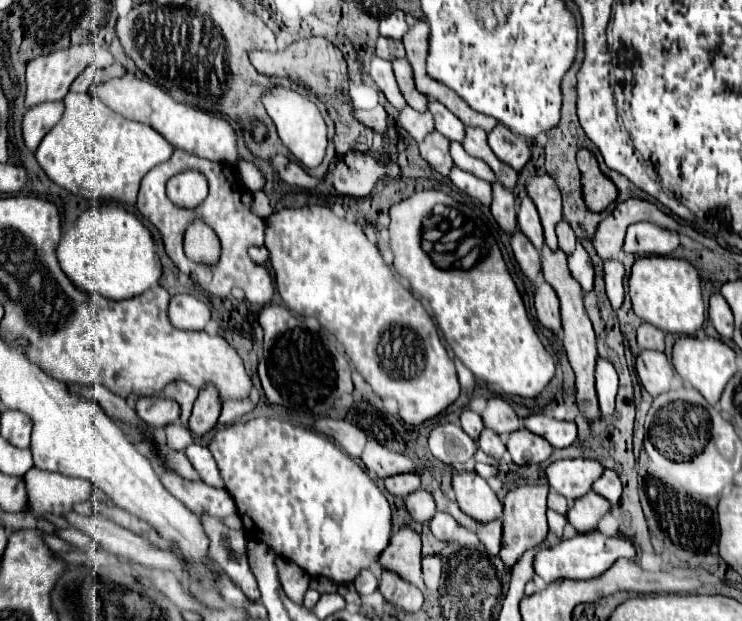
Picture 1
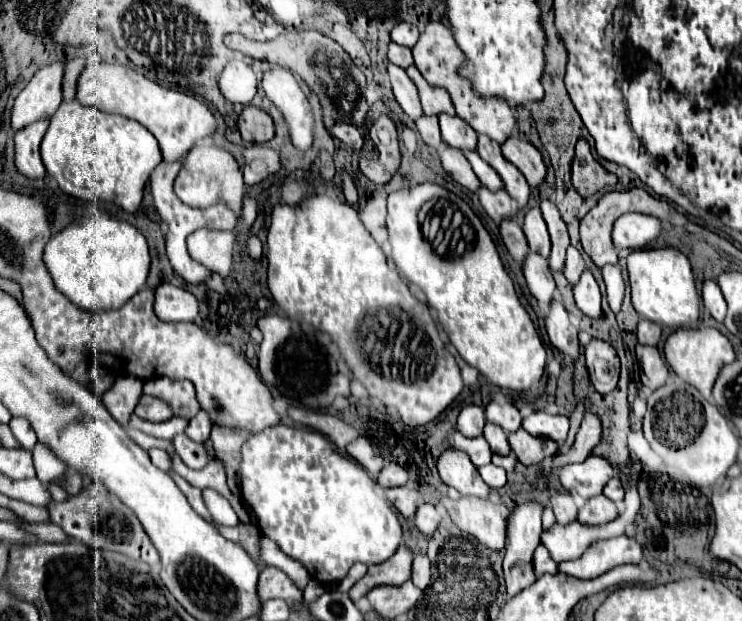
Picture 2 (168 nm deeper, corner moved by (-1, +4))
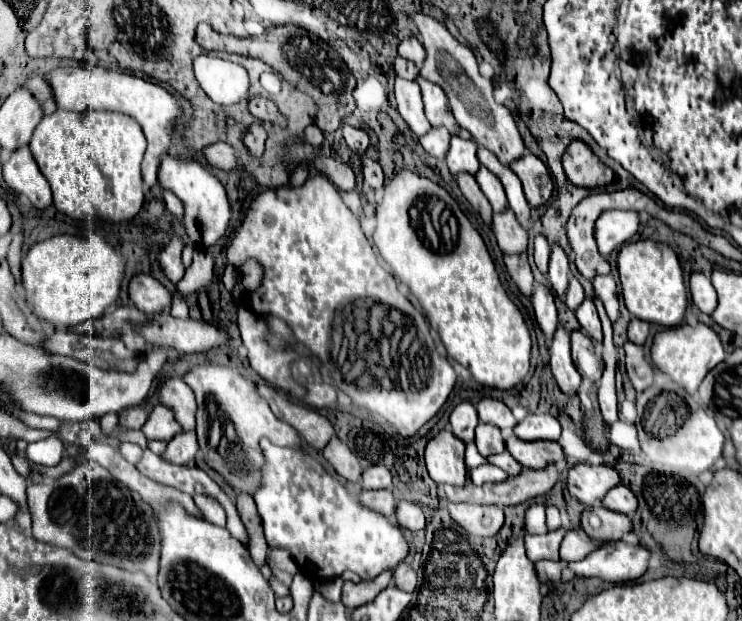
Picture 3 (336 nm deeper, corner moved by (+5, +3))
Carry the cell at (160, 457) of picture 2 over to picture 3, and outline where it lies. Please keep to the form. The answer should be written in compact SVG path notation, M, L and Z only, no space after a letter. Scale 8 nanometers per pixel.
M121 443L119 445L119 453L133 465L141 459L141 447L135 445L135 443Z

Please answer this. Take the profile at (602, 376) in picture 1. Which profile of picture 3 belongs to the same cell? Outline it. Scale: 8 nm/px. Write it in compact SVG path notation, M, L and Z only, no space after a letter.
M575 329L571 331L571 357L577 367L577 371L591 381L597 381L603 373L603 359L599 355L597 345L591 337L587 337L583 331Z

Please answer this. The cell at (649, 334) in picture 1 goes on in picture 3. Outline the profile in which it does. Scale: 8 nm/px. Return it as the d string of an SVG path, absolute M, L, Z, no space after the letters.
M633 317L631 323L629 323L629 329L627 329L627 337L629 337L633 343L643 345L645 339L647 339L647 335L649 335L649 323Z

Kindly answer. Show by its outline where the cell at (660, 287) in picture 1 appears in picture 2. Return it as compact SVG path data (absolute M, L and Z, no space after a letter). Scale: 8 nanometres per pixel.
M651 248L635 250L627 258L629 284L633 308L639 316L669 328L693 328L699 322L699 294L695 288L695 278L691 264L683 252L677 248Z

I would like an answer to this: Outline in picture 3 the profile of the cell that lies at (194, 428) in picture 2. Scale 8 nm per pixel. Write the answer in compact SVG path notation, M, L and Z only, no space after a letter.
M193 431L181 433L167 443L167 449L161 455L161 459L165 459L167 463L173 463L173 465L187 465L189 461L195 459L197 449L199 449L197 447L197 435Z

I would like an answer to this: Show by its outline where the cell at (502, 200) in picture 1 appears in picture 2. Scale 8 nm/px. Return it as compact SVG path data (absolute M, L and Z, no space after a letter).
M505 218L499 224L499 232L501 232L501 238L503 238L507 250L511 252L511 256L521 264L523 258L527 256L527 252L529 252L529 246L527 246L527 240L525 240L523 230L517 224L517 220L515 218Z

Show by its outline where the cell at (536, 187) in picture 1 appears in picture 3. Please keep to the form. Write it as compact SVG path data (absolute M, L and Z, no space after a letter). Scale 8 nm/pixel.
M551 245L551 261L549 261L549 281L551 287L555 291L557 297L563 297L563 293L567 291L569 285L569 261L567 255L563 253L563 249L559 245Z

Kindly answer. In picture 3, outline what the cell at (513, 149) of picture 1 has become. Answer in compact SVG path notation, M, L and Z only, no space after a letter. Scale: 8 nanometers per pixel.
M525 153L519 161L511 165L515 175L521 179L527 203L537 209L543 207L551 195L553 195L553 179L549 169L543 165L541 159L537 159L533 153Z

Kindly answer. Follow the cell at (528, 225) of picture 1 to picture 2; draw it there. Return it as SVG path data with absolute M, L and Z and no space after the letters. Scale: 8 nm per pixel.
M537 206L529 208L527 214L523 216L523 232L529 242L529 248L547 258L549 250L551 250L551 242L549 242L549 232L547 232L545 220Z

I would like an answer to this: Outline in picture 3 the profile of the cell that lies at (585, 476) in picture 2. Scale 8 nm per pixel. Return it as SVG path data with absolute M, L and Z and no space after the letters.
M579 463L569 469L569 477L567 477L569 493L589 507L599 503L607 495L607 491L619 483L621 477L611 465Z

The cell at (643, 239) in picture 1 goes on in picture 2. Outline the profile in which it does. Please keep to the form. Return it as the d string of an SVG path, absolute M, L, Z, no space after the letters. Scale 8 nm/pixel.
M625 214L613 226L613 242L619 248L639 250L661 236L661 222L645 214Z

